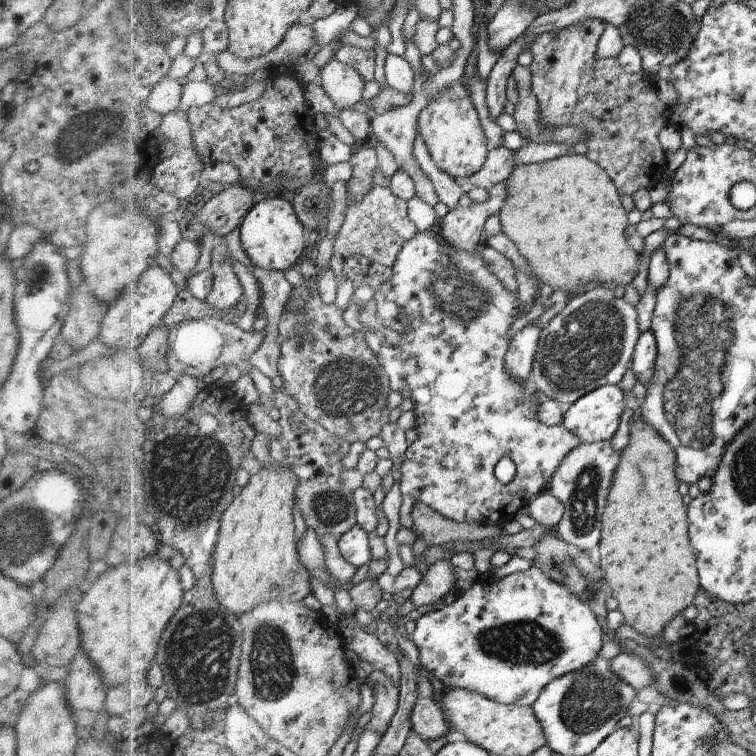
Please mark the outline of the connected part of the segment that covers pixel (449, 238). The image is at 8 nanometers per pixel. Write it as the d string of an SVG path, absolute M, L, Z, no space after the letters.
M507 180L491 188L486 203L475 203L470 208L458 206L443 217L439 234L454 251L468 253L474 251L480 242L482 230L485 230L486 218L492 214L499 214L499 210L503 207L507 197L506 185Z

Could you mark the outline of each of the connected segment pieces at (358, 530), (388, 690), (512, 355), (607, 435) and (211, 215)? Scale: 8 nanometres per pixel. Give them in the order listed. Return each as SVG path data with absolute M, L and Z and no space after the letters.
M360 524L356 525L339 539L342 554L348 562L362 568L373 559L373 548L370 546L368 531Z
M375 669L370 675L373 678L376 702L370 727L382 735L386 732L399 703L399 686L382 670Z
M528 323L510 341L509 353L506 354L505 360L505 373L514 381L524 384L531 375L539 334L543 328L531 326L531 323Z
M604 385L572 404L563 414L560 425L575 434L582 443L610 441L620 426L620 416L625 406L625 395L618 385Z
M229 186L205 204L200 219L219 240L234 232L238 226L241 227L255 206L254 190L251 187Z

